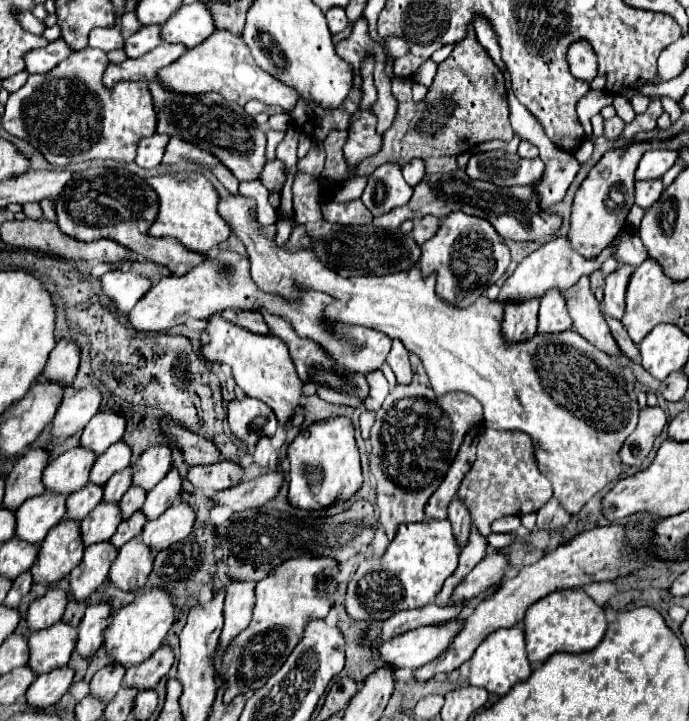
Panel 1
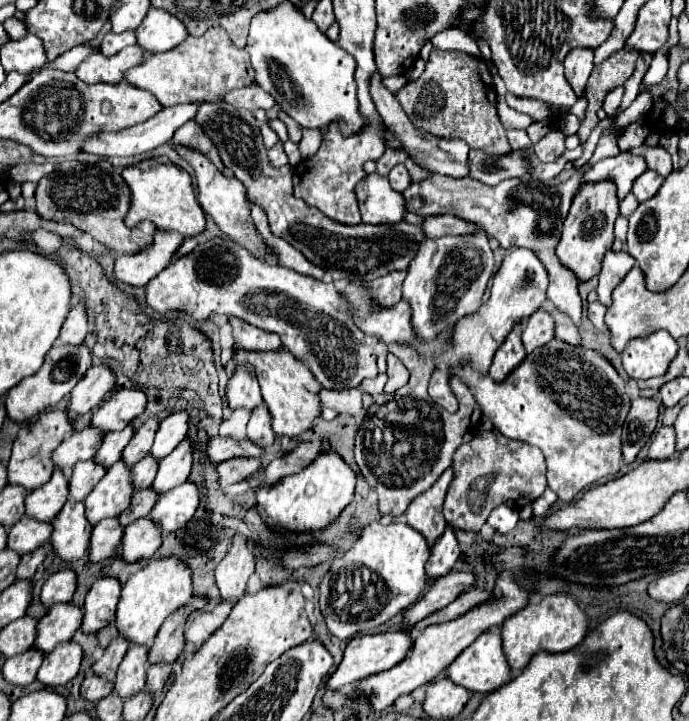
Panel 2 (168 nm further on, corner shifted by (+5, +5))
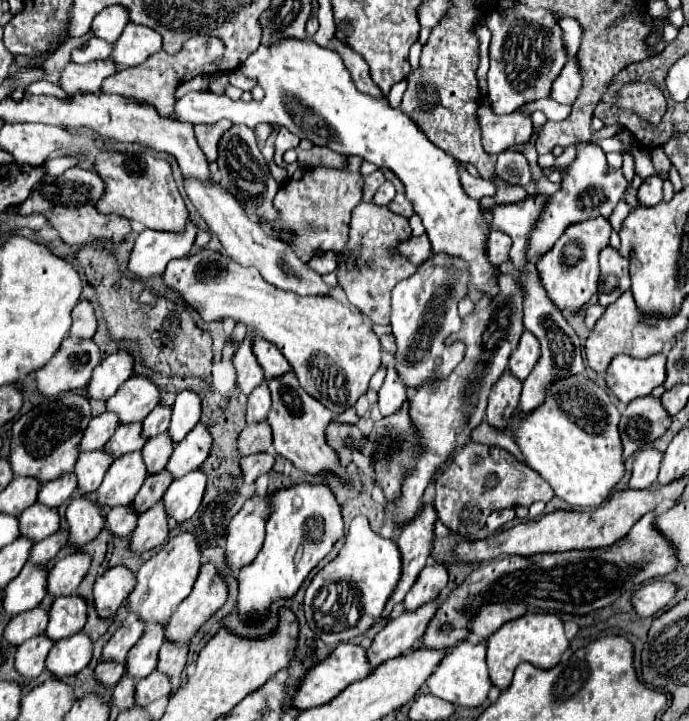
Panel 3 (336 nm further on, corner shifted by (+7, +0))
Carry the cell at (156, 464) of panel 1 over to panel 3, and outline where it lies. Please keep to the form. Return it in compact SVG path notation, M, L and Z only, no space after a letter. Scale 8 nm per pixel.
M181 392L173 404L173 416L169 424L169 438L173 444L181 442L189 430L195 428L201 416L201 404L197 394L193 392Z

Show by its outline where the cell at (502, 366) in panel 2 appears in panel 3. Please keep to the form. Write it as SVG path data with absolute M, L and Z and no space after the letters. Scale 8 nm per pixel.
M505 370L503 376L493 384L487 406L487 422L497 430L505 430L505 422L517 408L521 384L523 382L517 376L513 376L511 370Z

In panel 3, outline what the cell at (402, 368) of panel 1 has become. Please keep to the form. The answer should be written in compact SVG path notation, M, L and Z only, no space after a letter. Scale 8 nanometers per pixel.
M387 368L385 382L383 382L381 390L379 390L379 410L381 410L381 414L389 416L389 414L397 412L397 408L401 408L405 398L407 398L405 384L401 382L397 370L395 368Z

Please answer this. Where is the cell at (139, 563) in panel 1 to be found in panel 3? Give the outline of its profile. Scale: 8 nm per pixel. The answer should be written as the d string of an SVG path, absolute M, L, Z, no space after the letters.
M159 502L153 508L149 508L147 512L139 514L137 528L131 534L129 550L135 554L143 554L155 546L161 546L167 540L167 534L169 534L167 514Z

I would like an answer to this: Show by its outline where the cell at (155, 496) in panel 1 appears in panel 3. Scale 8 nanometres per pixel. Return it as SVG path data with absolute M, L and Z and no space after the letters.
M197 424L179 444L175 444L175 450L173 450L165 470L173 478L181 478L183 474L197 470L203 464L203 460L207 458L209 446L211 446L209 432L201 424Z

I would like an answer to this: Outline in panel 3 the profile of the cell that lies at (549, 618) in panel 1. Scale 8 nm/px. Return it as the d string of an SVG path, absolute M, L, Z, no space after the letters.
M527 612L517 620L503 624L495 634L487 640L487 666L493 684L505 690L511 680L513 672L521 662L531 662L537 668L553 668L561 662L561 654L569 648L569 640L563 630L563 622L557 614L551 612Z

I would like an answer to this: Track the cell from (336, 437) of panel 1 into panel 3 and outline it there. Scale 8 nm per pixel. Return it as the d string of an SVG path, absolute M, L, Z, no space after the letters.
M301 482L291 488L281 488L271 496L271 514L265 526L265 542L257 558L239 574L239 614L255 618L263 614L275 598L291 598L317 566L329 554L333 544L343 536L341 504L331 488L323 482Z

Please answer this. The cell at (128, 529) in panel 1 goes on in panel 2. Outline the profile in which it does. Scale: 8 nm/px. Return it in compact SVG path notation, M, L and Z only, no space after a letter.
M149 487L149 489L141 489L141 491L135 491L133 493L133 499L131 499L131 505L119 515L119 521L121 525L129 525L131 521L139 519L139 517L147 517L153 509L157 501L157 493Z

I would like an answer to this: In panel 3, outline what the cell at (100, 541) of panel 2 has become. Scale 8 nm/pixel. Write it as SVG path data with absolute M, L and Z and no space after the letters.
M123 506L123 508L117 508L117 510L109 510L107 516L105 516L105 524L109 528L109 532L113 536L127 536L131 534L131 530L135 528L137 524L137 514L131 506Z

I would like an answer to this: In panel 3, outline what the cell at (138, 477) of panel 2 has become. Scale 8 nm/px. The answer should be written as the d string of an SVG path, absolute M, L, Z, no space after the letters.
M159 434L157 438L151 438L143 446L143 462L147 466L147 474L157 474L167 466L167 460L173 452L173 442L167 434Z

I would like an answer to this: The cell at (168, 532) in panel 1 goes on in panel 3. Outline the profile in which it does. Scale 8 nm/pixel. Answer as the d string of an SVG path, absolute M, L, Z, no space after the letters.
M201 470L189 472L187 476L173 480L163 496L167 516L177 524L189 520L197 512L203 492L205 492L205 474Z

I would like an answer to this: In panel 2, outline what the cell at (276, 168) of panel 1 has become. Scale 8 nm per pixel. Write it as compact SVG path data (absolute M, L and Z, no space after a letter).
M281 141L275 143L275 145L267 151L267 155L269 155L269 161L271 161L275 167L283 167L283 165L287 163L287 155L285 155L285 151L283 151L283 143L281 143Z

